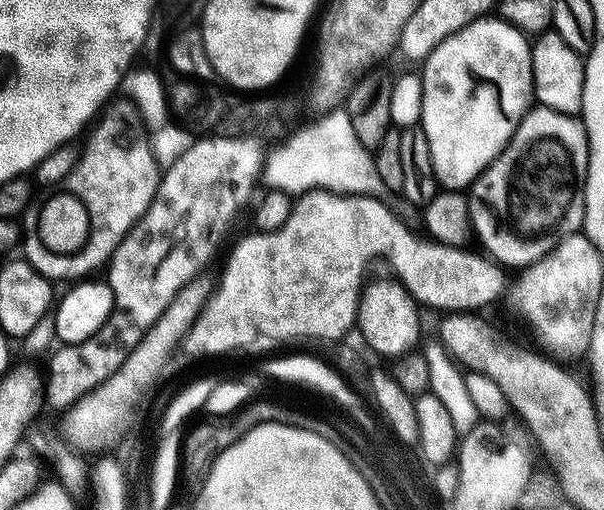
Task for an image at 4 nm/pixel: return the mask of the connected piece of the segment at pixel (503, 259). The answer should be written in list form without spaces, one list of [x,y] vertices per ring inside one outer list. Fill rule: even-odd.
[[[535,105],[517,125],[505,149],[475,179],[467,195],[467,220],[482,250],[504,268],[526,269],[544,259],[562,239],[582,228],[585,217],[585,181],[587,180],[587,131],[578,118],[562,115]],[[483,203],[495,215],[483,215]]]

